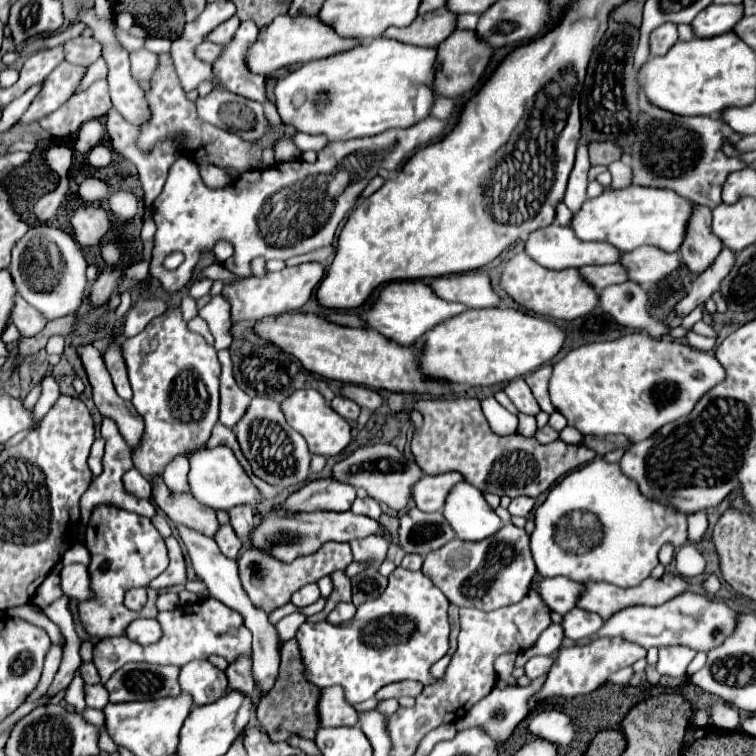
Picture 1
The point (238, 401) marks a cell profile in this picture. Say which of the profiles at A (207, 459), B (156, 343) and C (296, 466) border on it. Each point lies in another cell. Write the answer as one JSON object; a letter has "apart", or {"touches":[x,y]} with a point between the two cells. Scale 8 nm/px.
{"A":"apart","B":{"touches":[219,385]},"C":{"touches":[243,413]}}

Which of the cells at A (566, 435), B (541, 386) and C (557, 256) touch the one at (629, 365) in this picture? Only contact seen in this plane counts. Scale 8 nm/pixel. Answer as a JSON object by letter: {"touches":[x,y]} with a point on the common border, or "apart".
{"A":{"touches":[576,429]},"B":{"touches":[548,388]},"C":"apart"}

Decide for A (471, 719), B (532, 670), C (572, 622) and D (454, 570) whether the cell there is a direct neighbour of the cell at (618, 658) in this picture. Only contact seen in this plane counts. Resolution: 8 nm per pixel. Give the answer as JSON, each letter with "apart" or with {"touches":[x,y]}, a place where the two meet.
{"A":{"touches":[527,704]},"B":{"touches":[551,665]},"C":{"touches":[586,640]},"D":"apart"}

